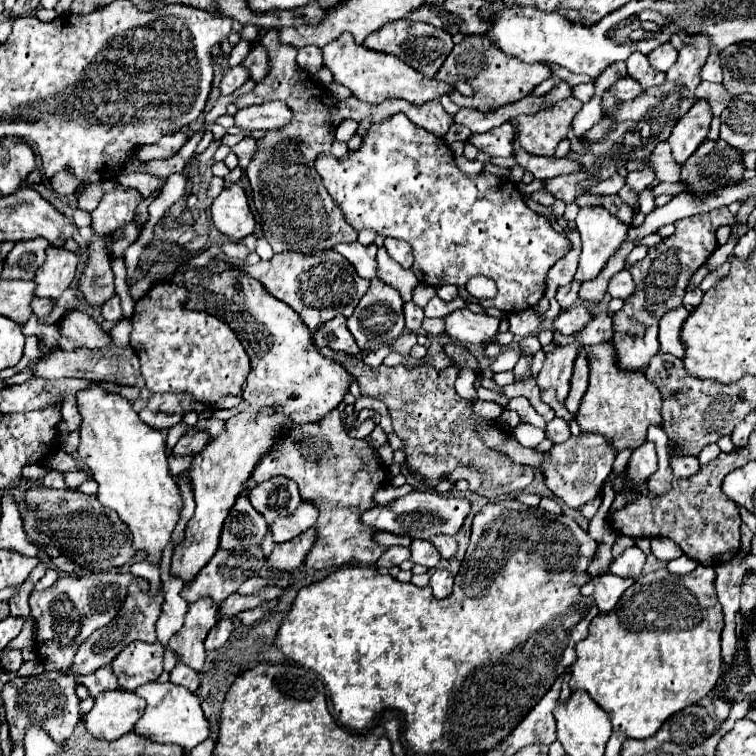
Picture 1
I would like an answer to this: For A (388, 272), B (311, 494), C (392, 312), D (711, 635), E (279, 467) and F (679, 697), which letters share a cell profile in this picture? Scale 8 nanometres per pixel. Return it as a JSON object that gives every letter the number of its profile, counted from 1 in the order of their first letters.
{"A":1,"B":2,"C":3,"D":4,"E":2,"F":4}

